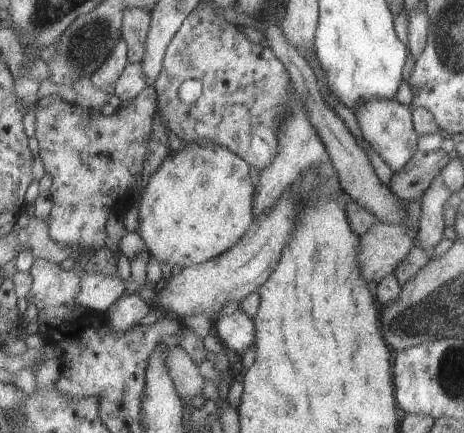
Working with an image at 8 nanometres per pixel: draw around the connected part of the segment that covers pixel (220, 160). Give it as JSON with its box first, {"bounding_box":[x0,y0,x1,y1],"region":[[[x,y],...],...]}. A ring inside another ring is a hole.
{"bounding_box":[136,141,255,268],"region":[[[203,141],[186,145],[184,150],[169,155],[152,174],[142,192],[136,232],[146,244],[150,256],[155,257],[157,262],[184,268],[217,258],[247,234],[254,222],[255,186],[249,176],[250,166],[222,146]]]}

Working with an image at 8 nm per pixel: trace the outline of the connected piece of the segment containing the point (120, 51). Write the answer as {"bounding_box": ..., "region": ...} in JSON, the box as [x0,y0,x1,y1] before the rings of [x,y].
{"bounding_box":[90,38,127,91],"region":[[[120,38],[115,50],[108,56],[101,68],[91,75],[90,80],[100,91],[111,90],[126,69],[127,64],[127,47]]]}

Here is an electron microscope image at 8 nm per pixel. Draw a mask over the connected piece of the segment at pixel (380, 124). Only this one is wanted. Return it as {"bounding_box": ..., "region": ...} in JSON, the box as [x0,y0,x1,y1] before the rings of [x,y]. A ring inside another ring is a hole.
{"bounding_box":[355,99,418,173],"region":[[[373,99],[363,103],[356,111],[355,118],[359,123],[363,138],[370,144],[378,158],[382,158],[394,173],[401,172],[418,151],[418,134],[413,128],[411,108],[394,99]]]}

